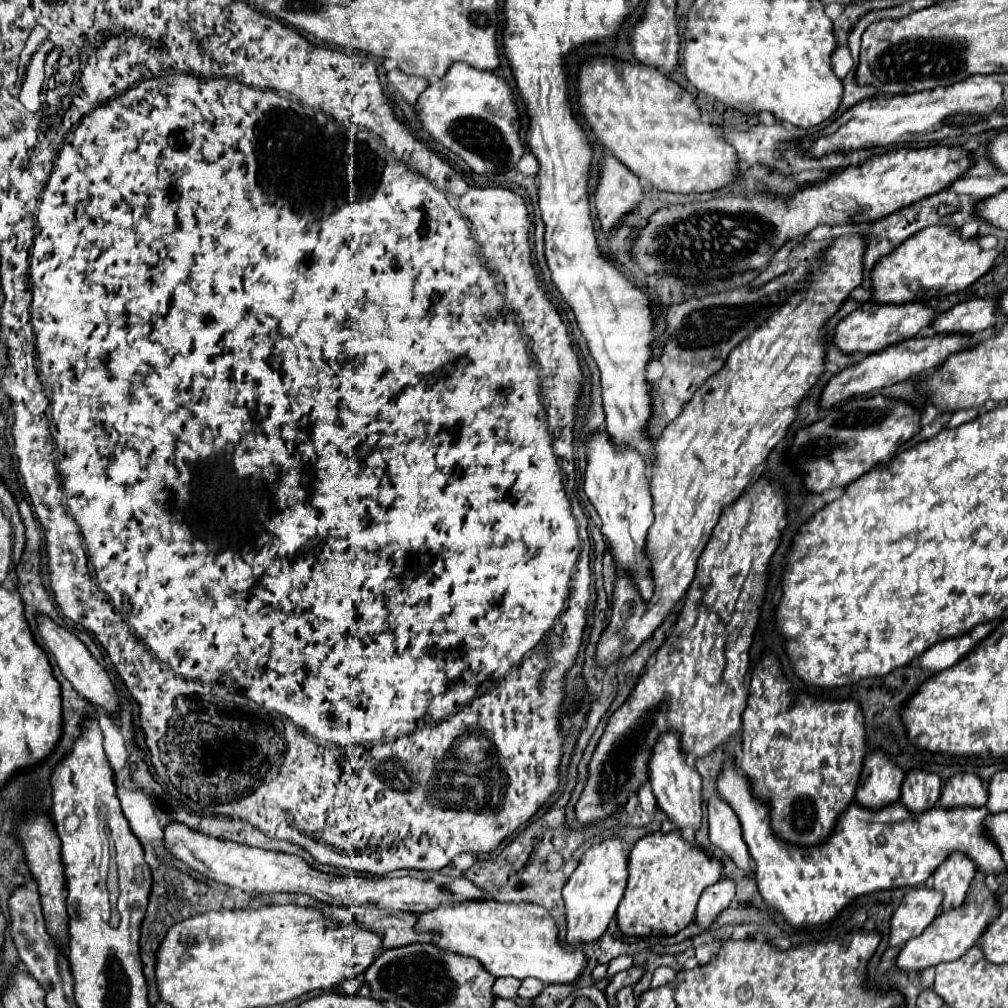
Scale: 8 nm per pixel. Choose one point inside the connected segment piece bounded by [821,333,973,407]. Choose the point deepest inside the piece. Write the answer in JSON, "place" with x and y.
{"place":[897,363]}

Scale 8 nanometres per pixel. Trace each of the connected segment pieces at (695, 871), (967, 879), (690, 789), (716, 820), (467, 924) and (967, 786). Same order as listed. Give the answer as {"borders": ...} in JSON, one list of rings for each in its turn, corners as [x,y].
{"borders":[[[[679,829],[669,833],[655,831],[641,837],[629,853],[629,881],[623,901],[617,907],[617,925],[625,935],[675,935],[693,921],[697,901],[705,887],[717,883],[723,875],[723,863],[717,857],[707,855],[701,847],[685,841]]],[[[955,851],[945,859],[937,871],[933,873],[935,877],[935,889],[945,893],[943,899],[943,911],[949,911],[953,907],[959,907],[967,895],[967,889],[975,877],[975,863],[967,855]]],[[[677,731],[661,733],[661,739],[651,749],[649,757],[649,783],[653,789],[653,795],[657,799],[657,807],[679,827],[693,827],[697,829],[701,825],[701,775],[687,765],[685,753],[679,743]]],[[[713,795],[707,803],[709,839],[719,849],[723,849],[739,869],[751,871],[751,855],[741,837],[741,825],[733,809],[719,795]]],[[[463,901],[453,907],[441,907],[435,911],[421,913],[417,927],[421,927],[421,931],[437,931],[437,939],[435,939],[437,947],[477,959],[495,977],[515,977],[515,979],[535,977],[545,985],[575,983],[587,967],[587,955],[581,949],[579,951],[573,947],[565,949],[559,945],[557,925],[555,919],[549,915],[549,911],[531,903],[517,905],[517,903],[499,903],[499,901]]],[[[961,773],[953,775],[945,781],[941,789],[939,805],[945,809],[969,805],[969,807],[981,807],[987,803],[987,789],[983,787],[983,781],[973,773]]]]}

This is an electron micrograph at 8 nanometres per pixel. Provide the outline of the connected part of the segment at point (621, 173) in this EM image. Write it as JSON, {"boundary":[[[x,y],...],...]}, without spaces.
{"boundary":[[[605,155],[595,207],[605,233],[611,233],[643,199],[639,179],[613,155]]]}

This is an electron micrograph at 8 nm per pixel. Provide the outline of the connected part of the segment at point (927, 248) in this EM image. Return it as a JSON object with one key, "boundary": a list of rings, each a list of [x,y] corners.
{"boundary":[[[927,227],[925,231],[919,231],[913,235],[913,239],[907,239],[893,251],[893,255],[887,255],[881,259],[881,263],[873,269],[873,301],[875,303],[907,303],[907,301],[927,301],[941,295],[951,295],[957,291],[967,289],[973,285],[979,277],[983,277],[987,271],[991,271],[997,263],[999,251],[997,249],[981,249],[977,239],[963,239],[961,231],[957,227]]]}

